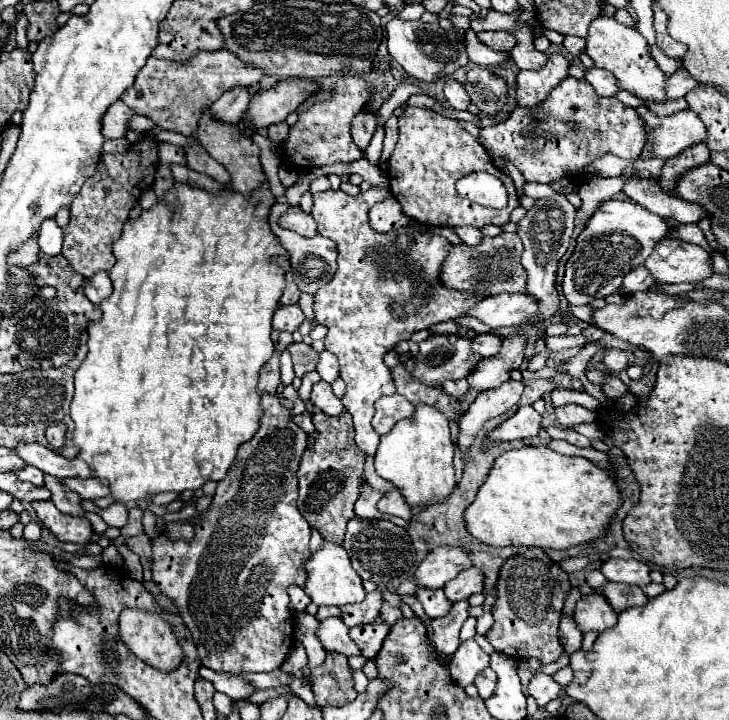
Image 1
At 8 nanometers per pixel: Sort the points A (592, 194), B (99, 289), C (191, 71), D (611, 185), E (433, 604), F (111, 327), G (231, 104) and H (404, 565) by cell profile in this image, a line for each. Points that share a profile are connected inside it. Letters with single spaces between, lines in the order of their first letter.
A D
B
C
E
F
G
H

